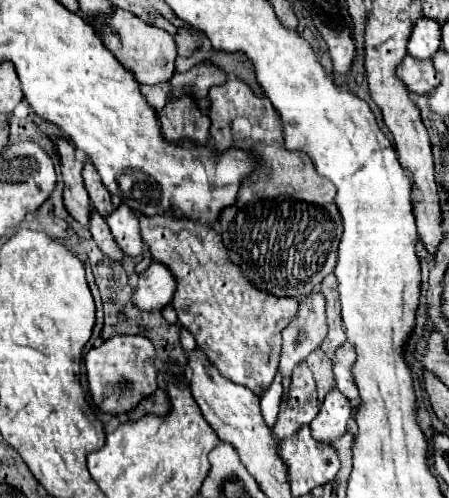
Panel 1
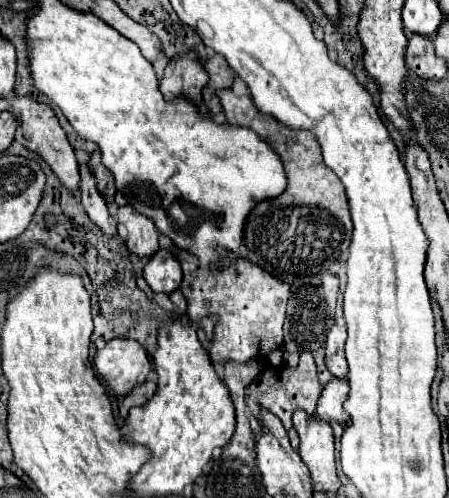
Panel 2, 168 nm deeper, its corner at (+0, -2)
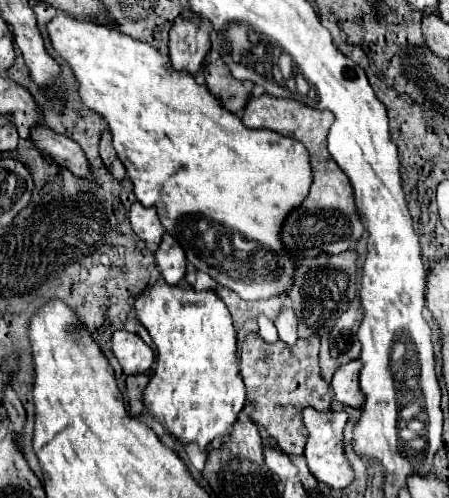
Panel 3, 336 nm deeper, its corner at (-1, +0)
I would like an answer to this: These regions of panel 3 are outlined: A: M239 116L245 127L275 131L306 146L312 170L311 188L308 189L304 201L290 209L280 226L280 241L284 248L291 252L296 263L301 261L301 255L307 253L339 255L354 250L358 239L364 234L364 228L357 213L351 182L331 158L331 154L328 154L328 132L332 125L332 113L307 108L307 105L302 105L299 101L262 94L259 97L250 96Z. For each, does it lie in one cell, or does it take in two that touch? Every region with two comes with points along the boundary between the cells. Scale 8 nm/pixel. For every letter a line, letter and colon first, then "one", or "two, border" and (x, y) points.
A: one

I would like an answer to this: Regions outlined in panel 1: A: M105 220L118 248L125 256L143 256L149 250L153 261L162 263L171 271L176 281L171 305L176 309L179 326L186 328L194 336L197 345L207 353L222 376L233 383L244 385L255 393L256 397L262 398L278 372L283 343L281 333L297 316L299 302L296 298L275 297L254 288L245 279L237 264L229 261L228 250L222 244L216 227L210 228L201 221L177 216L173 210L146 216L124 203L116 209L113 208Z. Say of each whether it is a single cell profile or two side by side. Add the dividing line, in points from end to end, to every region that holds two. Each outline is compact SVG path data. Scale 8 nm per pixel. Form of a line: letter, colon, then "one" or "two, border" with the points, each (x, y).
A: two, border (133, 210), (138, 219), (141, 241), (147, 249)

